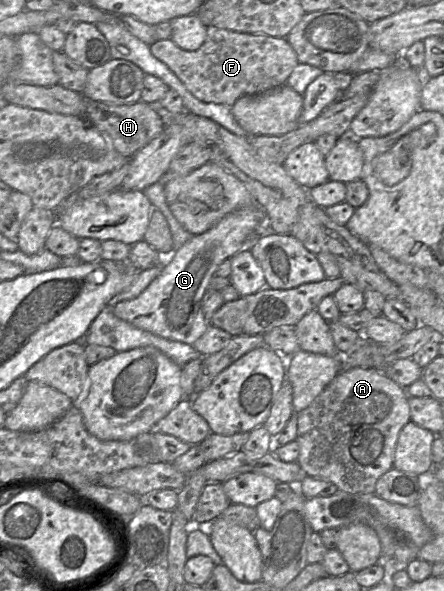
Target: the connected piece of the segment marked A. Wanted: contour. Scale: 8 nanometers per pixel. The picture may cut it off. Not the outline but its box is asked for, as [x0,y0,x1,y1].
[297,369,411,494]

